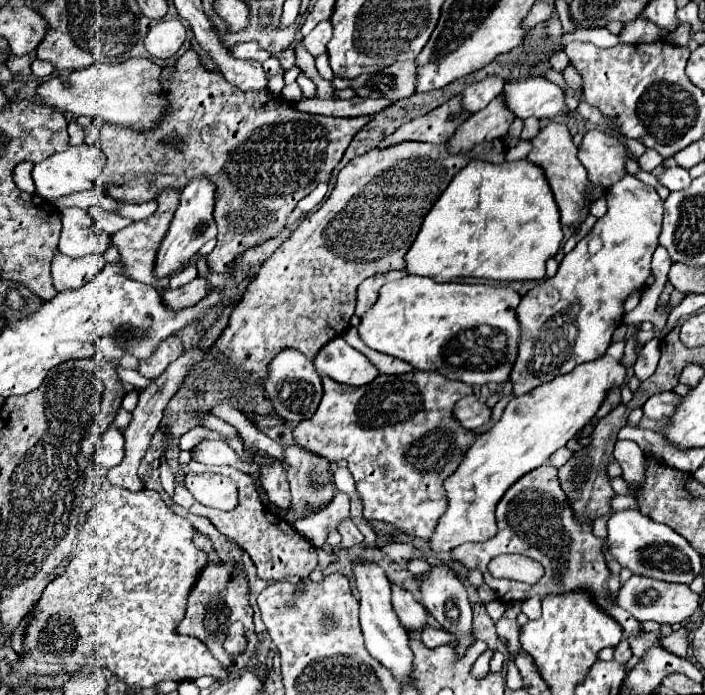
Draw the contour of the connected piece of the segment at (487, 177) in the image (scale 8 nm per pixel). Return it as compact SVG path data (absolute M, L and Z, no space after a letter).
M471 160L453 176L447 190L425 216L423 228L407 252L405 270L407 274L427 276L435 282L451 282L455 278L487 278L495 282L541 280L545 278L545 262L557 254L561 240L563 230L559 224L559 210L539 166L527 160L503 164Z

